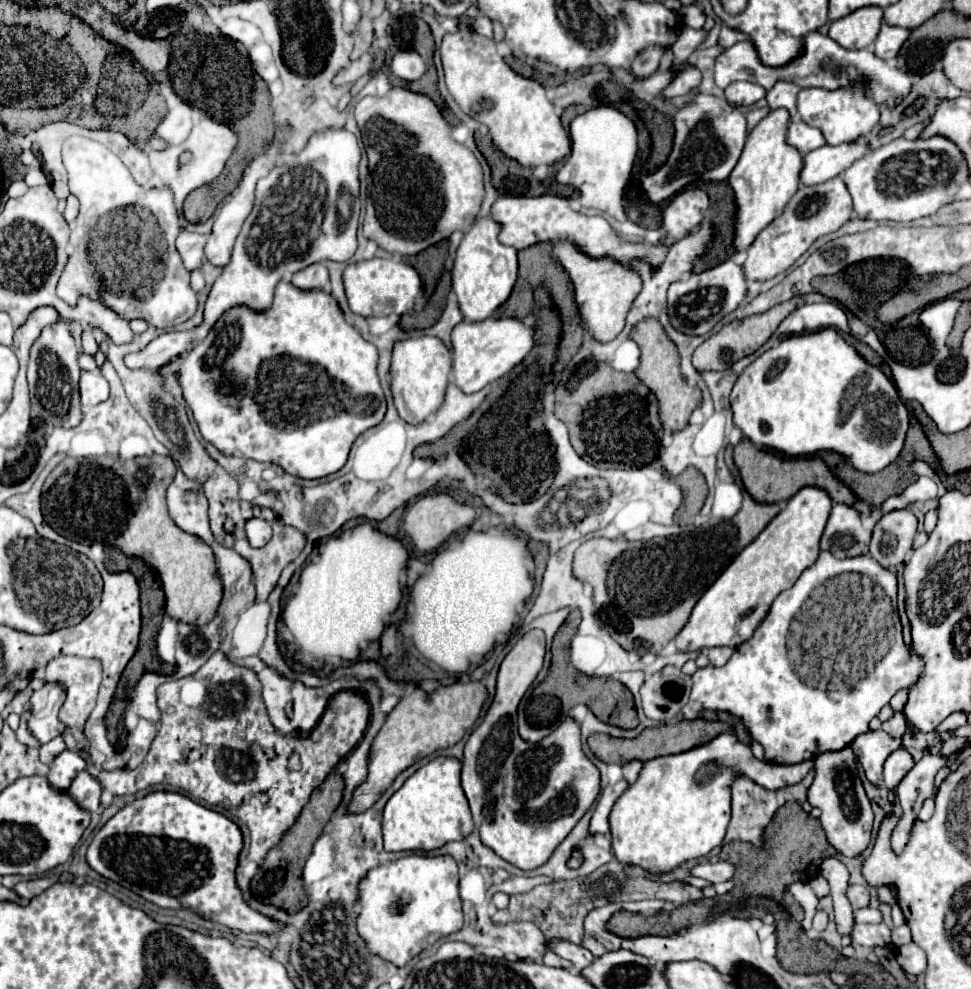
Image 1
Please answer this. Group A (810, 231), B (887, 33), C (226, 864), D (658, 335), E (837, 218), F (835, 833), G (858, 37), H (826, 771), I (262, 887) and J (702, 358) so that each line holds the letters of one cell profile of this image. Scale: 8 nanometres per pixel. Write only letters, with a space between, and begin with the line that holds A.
A E
B
C
D
F H
G
I
J

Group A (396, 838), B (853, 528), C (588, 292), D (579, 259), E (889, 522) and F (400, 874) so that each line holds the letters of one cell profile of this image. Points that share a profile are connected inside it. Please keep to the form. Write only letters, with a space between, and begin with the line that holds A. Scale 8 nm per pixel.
A
B
C D
E
F

